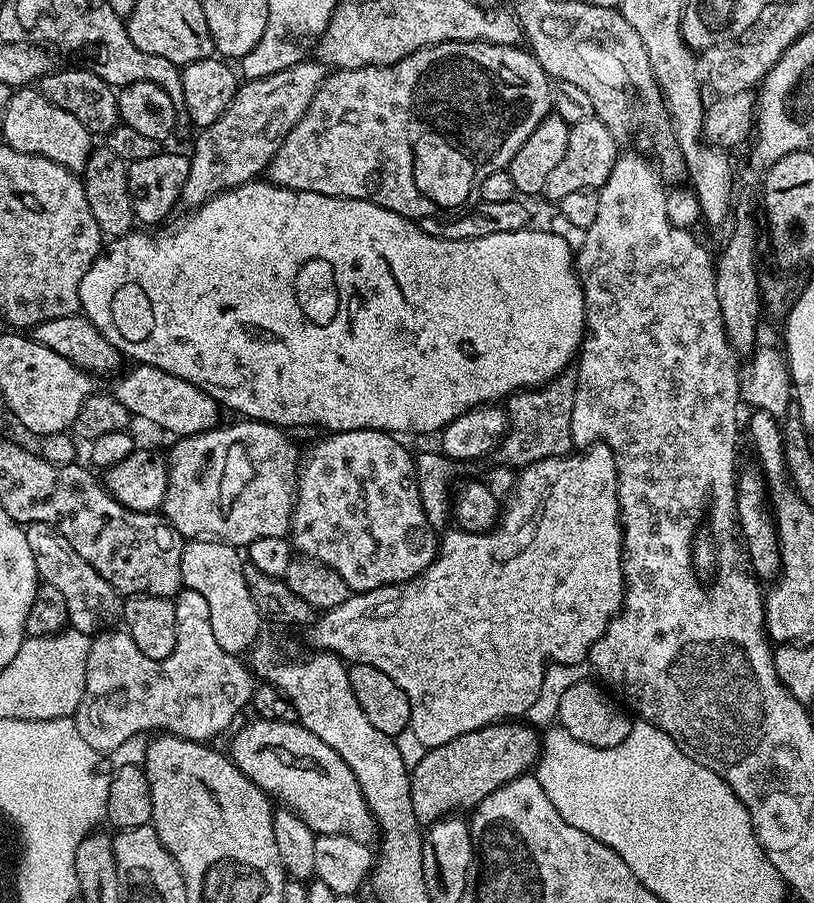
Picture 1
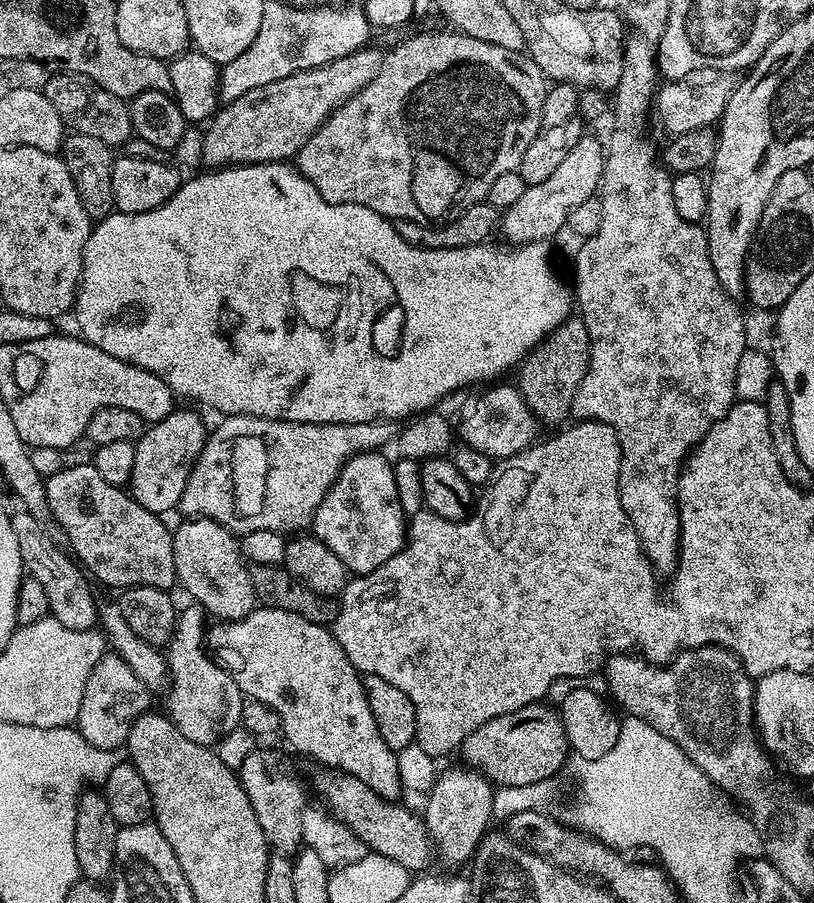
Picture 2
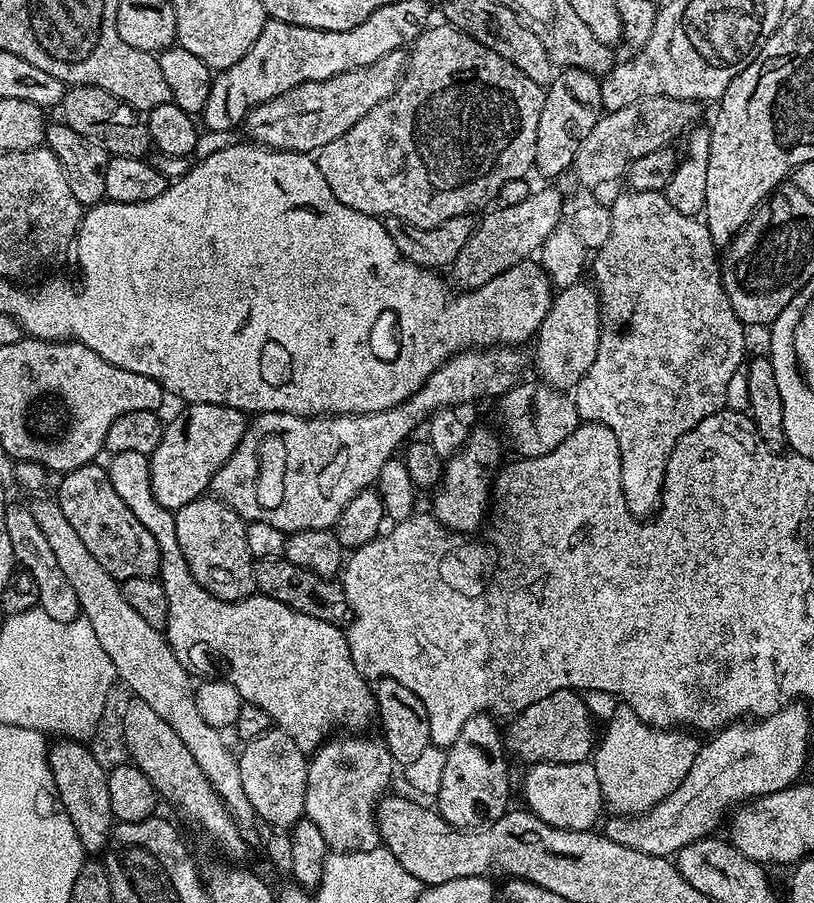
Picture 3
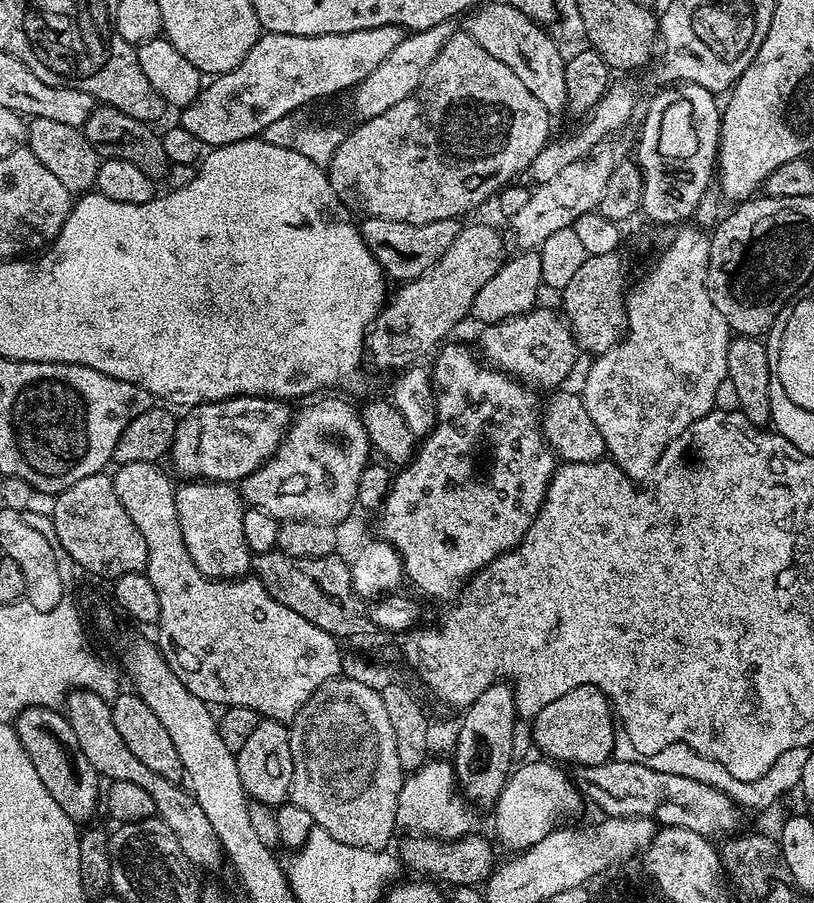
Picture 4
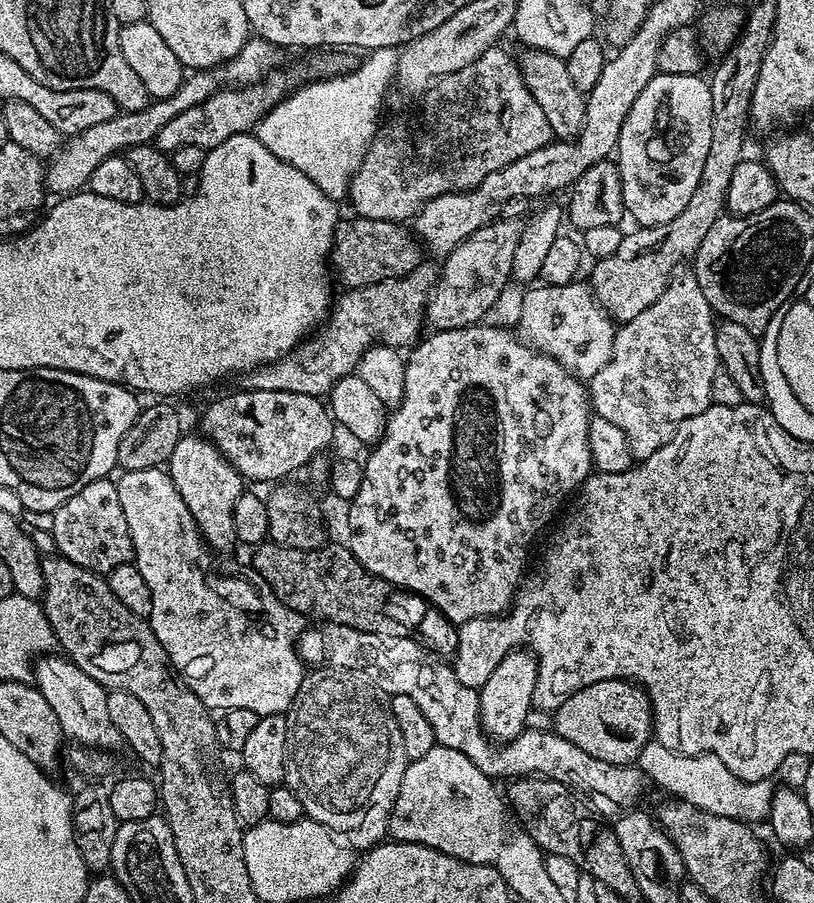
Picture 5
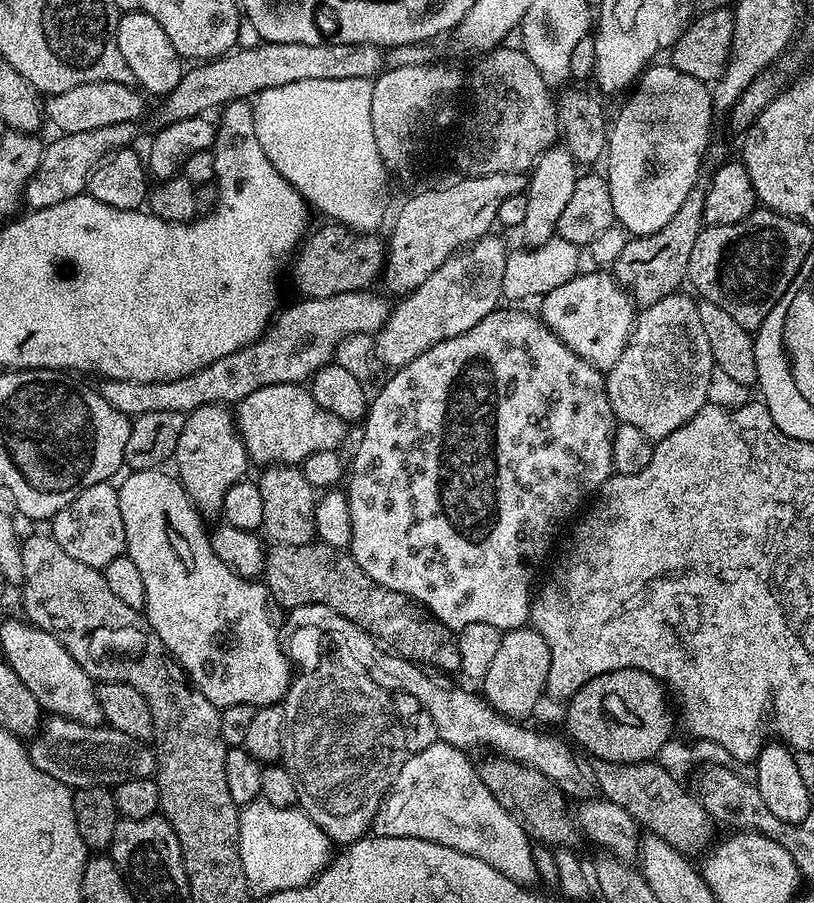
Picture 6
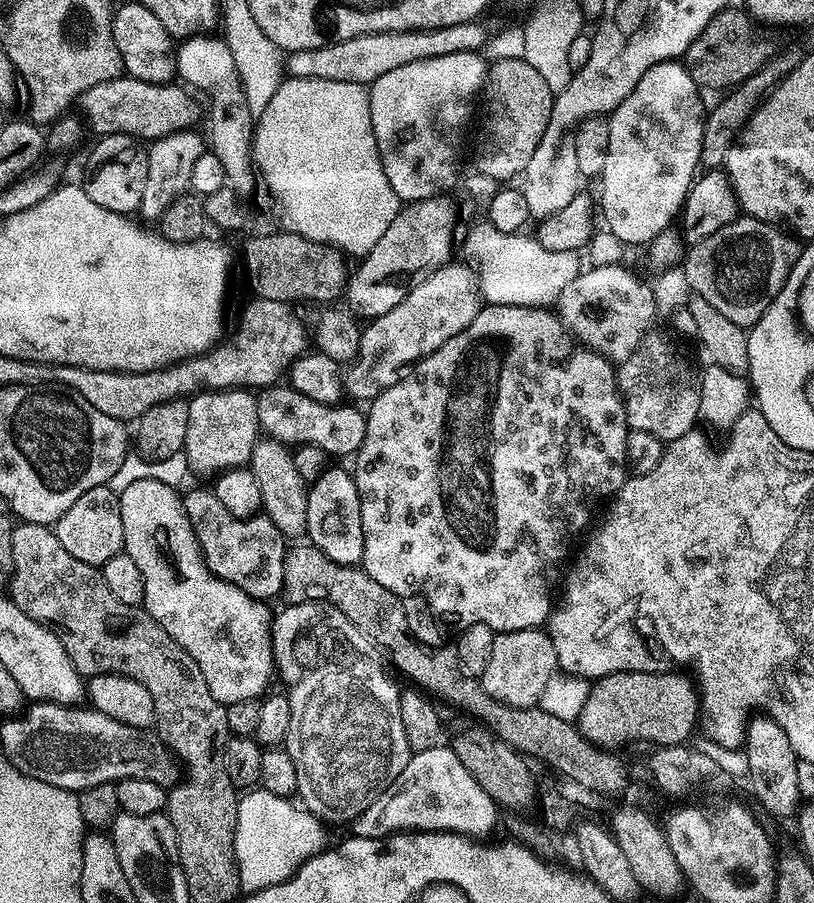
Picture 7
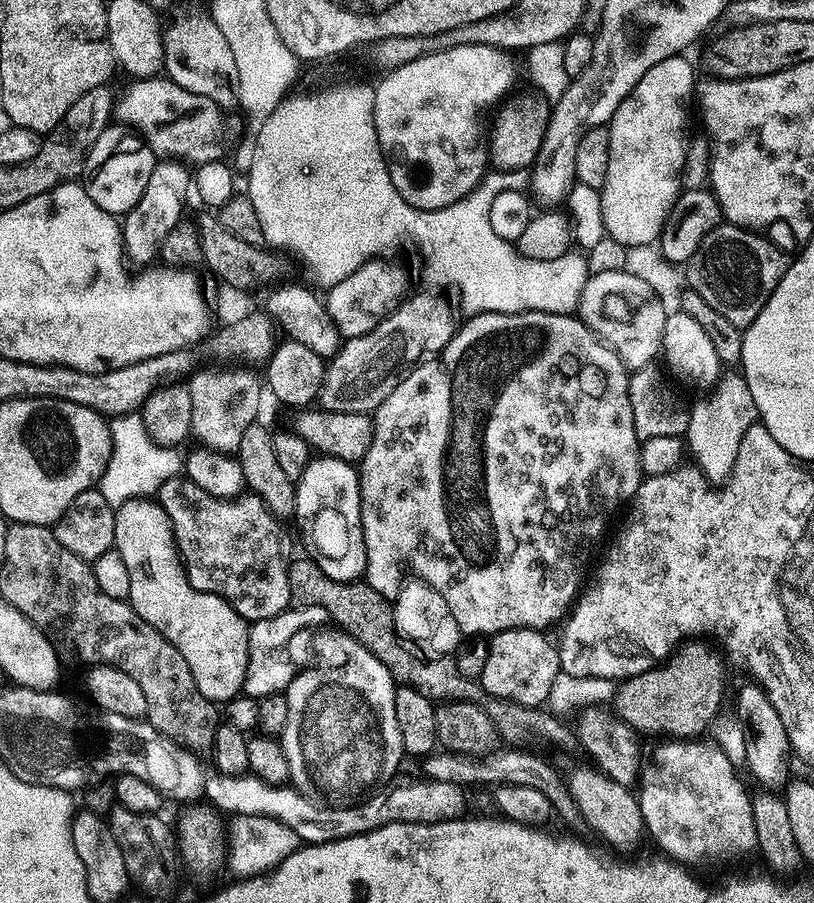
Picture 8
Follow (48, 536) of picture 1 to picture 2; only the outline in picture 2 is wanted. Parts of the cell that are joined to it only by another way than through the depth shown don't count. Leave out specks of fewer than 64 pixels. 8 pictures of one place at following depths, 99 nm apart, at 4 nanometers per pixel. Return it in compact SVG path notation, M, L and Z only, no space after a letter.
M17 510L11 513L11 518L14 538L18 538L18 550L22 554L24 571L27 575L38 578L38 582L42 582L42 587L46 589L46 600L51 616L62 622L62 626L67 626L69 630L96 628L98 603L96 604L96 596L91 588L93 585L85 569L63 547L60 549L48 537L47 530L40 525L41 521L37 517L23 510Z

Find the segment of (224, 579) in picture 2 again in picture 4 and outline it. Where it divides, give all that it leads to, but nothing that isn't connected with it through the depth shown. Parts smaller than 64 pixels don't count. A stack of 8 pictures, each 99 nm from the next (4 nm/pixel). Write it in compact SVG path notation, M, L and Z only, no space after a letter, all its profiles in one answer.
M196 478L184 482L174 492L176 521L184 549L188 551L188 557L196 569L214 580L240 578L250 568L250 553L242 534L245 509L240 508L240 502L231 486L224 483L228 482L209 482L204 478Z

